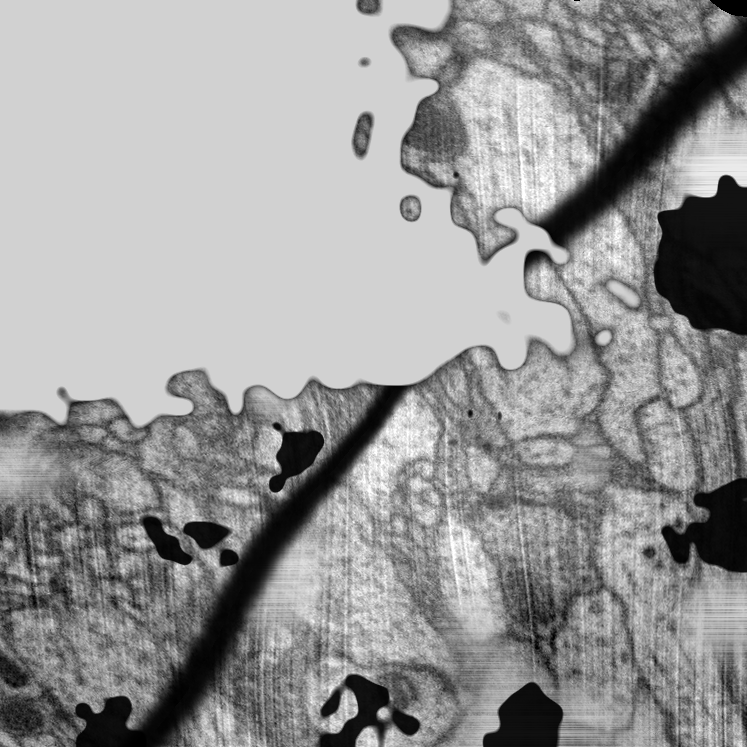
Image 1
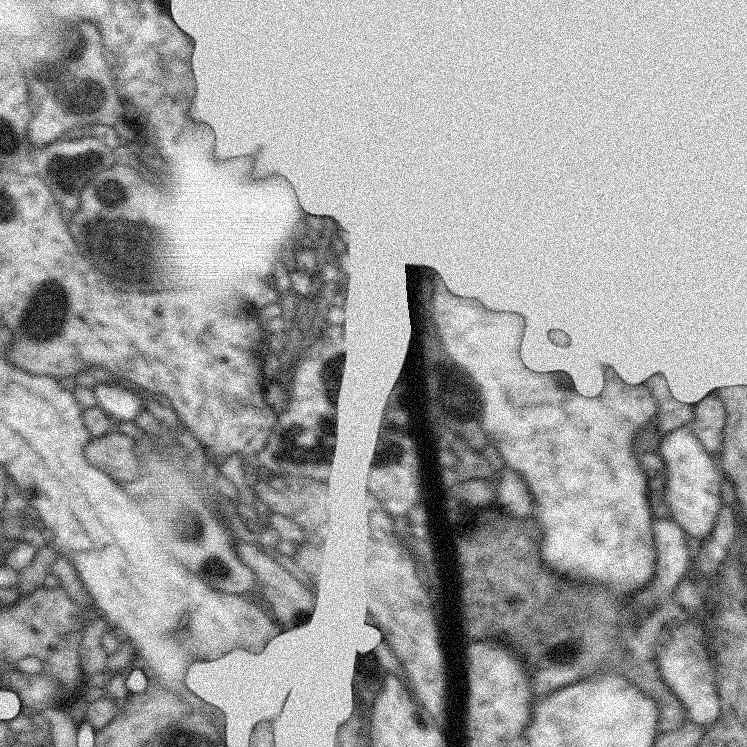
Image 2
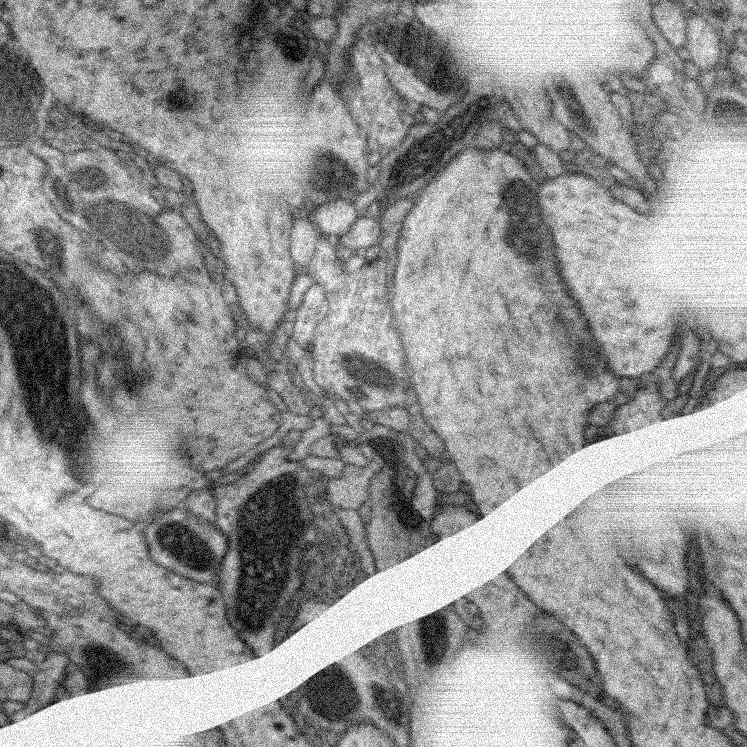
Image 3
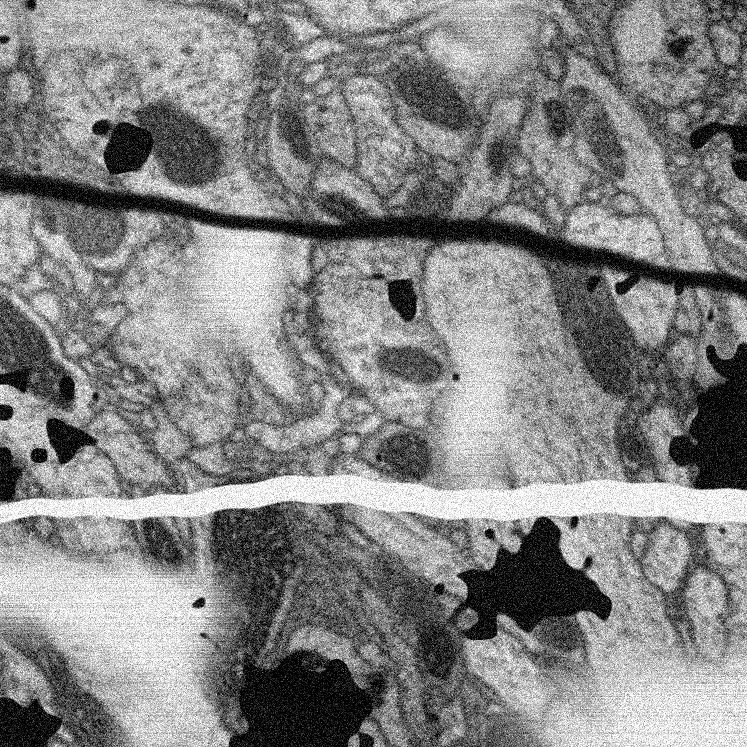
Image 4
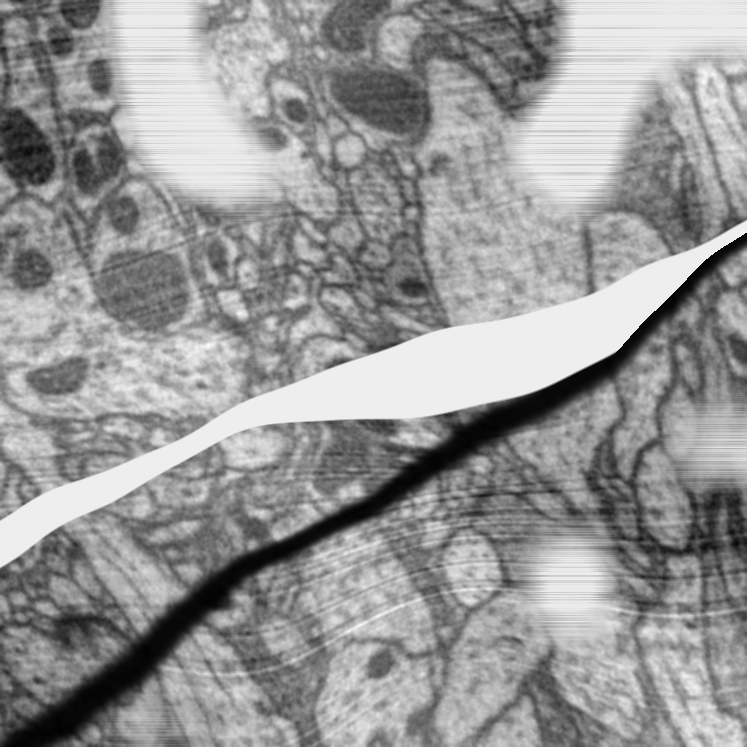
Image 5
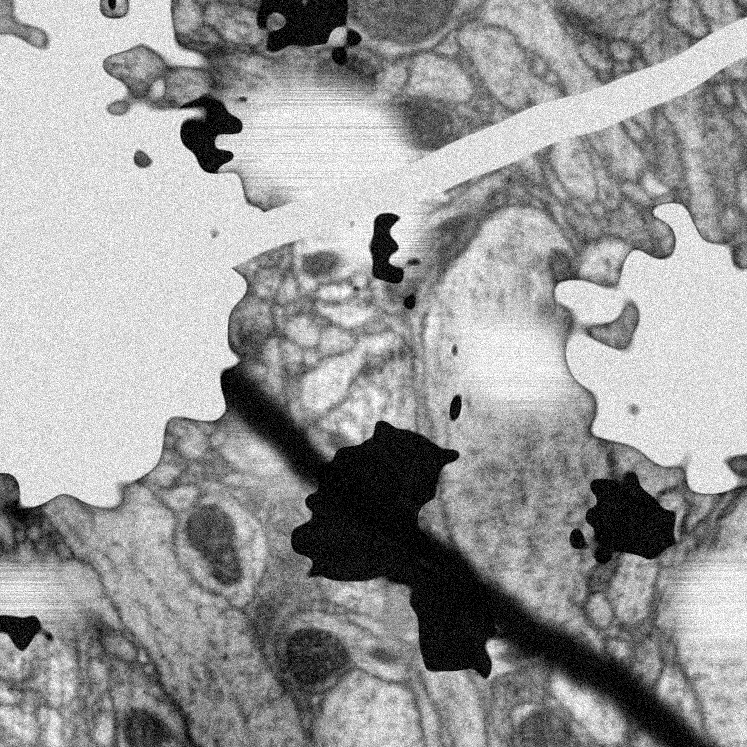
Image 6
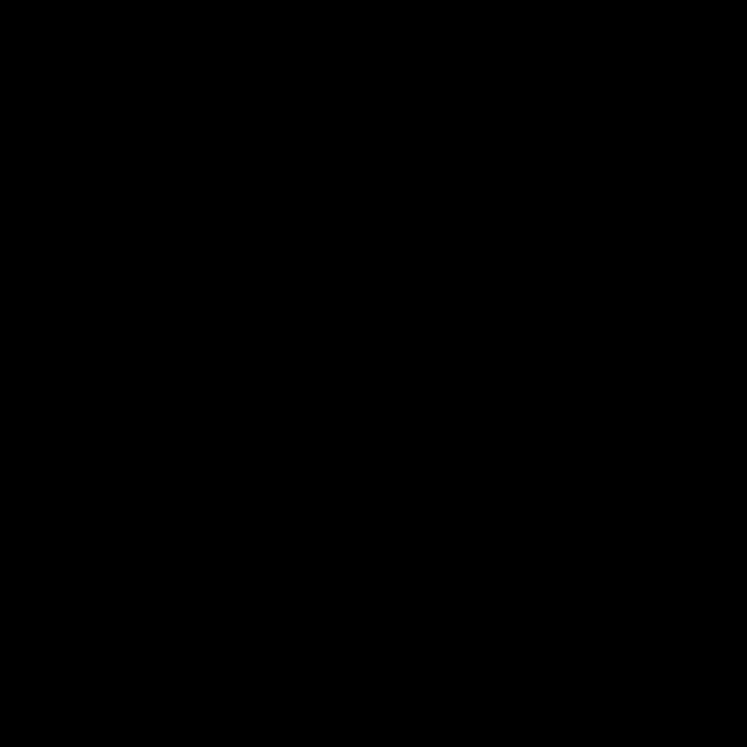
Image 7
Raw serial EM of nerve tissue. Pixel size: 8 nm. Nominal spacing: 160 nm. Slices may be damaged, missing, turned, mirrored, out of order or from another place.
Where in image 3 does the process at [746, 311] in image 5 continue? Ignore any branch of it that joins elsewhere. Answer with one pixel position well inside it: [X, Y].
[735, 330]

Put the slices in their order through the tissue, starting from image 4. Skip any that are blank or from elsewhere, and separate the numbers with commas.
4, 3, 6, 2, 5, 1

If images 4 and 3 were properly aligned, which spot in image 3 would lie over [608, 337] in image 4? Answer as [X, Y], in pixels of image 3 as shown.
[580, 346]

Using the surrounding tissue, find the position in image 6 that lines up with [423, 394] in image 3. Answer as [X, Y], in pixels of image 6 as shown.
[436, 508]

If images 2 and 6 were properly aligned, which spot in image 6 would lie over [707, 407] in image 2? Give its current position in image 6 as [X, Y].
[677, 497]

